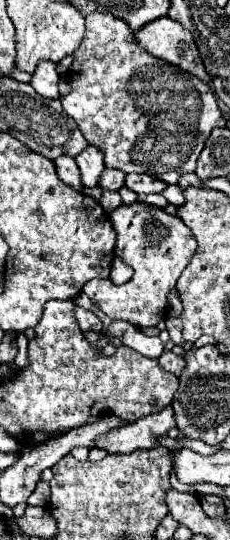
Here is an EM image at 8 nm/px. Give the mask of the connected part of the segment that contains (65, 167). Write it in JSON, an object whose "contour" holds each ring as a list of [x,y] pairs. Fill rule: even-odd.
{"contour":[[[61,155],[61,157],[57,157],[53,163],[55,163],[55,167],[57,167],[57,175],[59,175],[61,181],[73,185],[73,187],[79,189],[79,191],[83,189],[81,177],[79,177],[79,169],[77,169],[77,163],[75,163],[73,157]]]}

